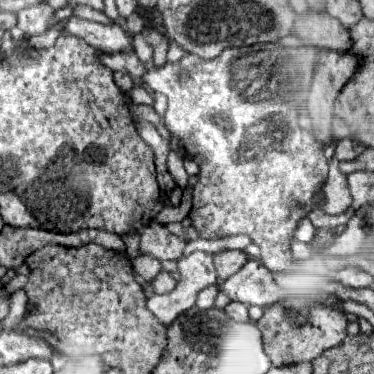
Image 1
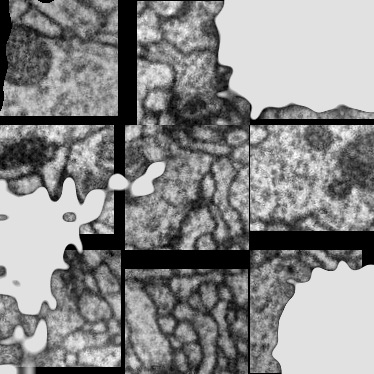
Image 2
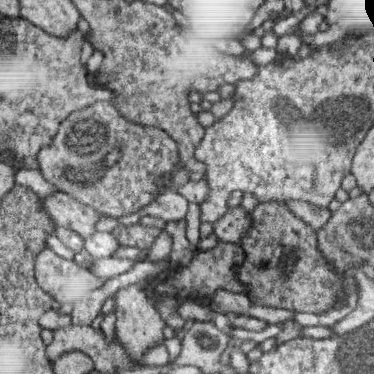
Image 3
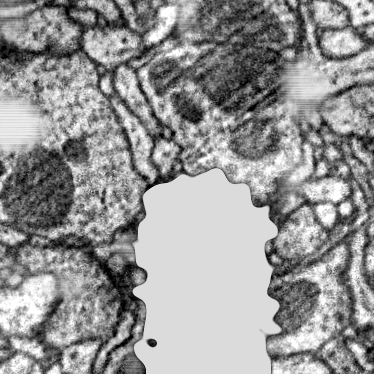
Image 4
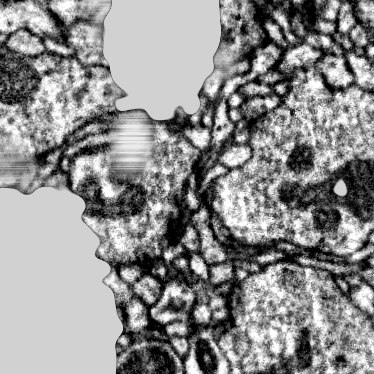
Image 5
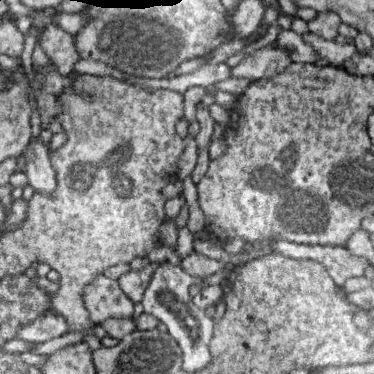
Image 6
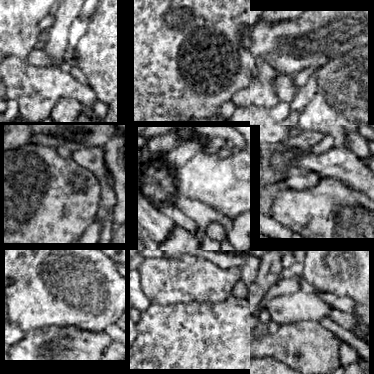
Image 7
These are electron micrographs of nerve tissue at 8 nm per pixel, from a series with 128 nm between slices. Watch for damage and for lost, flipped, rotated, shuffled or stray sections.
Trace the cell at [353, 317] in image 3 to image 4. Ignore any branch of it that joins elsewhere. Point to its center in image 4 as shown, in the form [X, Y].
[76, 360]

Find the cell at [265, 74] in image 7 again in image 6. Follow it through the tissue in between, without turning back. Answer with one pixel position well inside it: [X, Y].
[60, 48]

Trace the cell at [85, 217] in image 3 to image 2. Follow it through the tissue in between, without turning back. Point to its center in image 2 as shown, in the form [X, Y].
[148, 342]

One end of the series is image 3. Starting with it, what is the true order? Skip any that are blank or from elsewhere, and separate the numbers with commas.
3, 2, 5, 6, 1, 4, 7

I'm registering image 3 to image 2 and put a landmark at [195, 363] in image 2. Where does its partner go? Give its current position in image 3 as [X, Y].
[170, 302]

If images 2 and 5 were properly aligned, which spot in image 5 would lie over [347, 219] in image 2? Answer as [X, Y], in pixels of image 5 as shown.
[335, 241]

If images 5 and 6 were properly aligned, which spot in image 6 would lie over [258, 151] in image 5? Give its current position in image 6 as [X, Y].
[242, 144]

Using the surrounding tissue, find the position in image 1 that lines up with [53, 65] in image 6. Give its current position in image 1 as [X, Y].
[304, 42]

